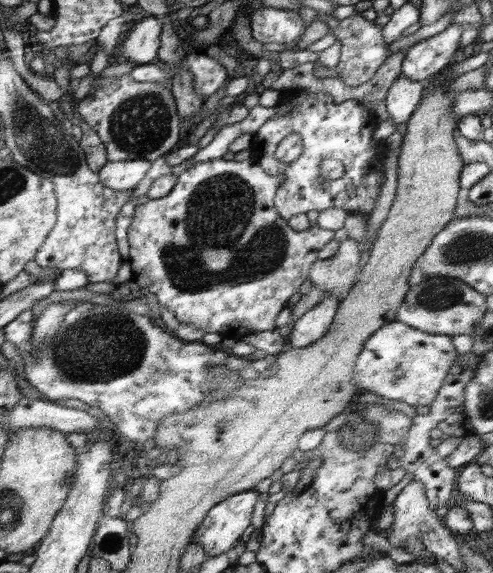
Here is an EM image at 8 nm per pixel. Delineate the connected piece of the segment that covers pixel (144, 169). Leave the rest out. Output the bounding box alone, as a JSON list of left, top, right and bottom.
[99,159,152,191]

